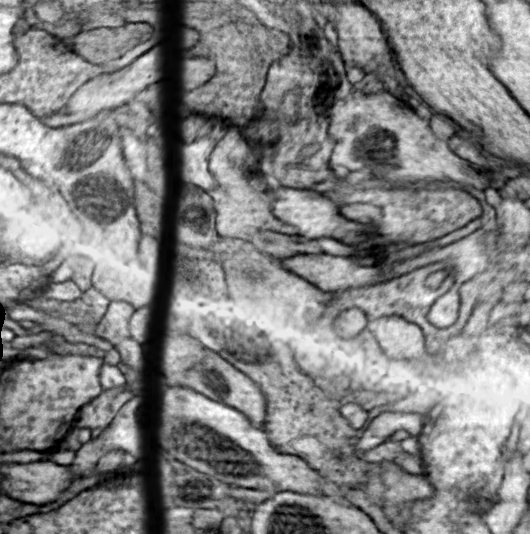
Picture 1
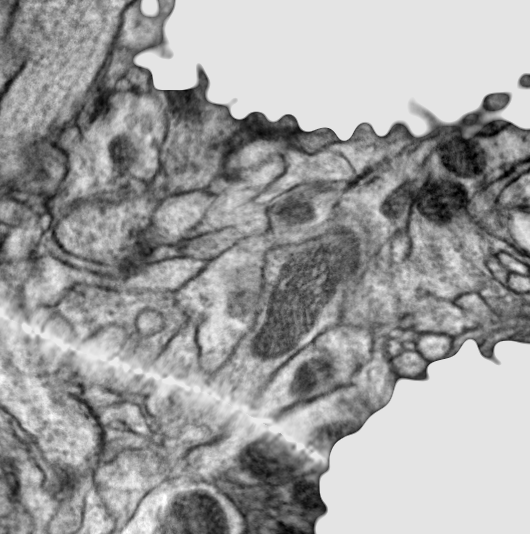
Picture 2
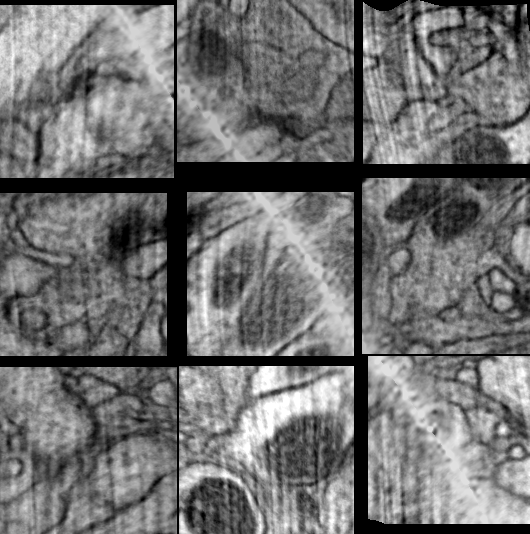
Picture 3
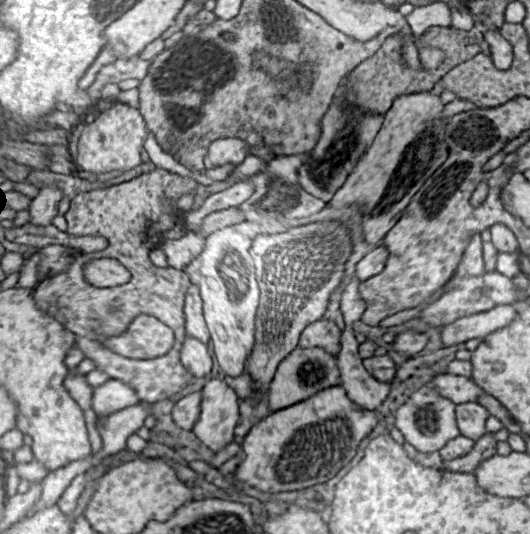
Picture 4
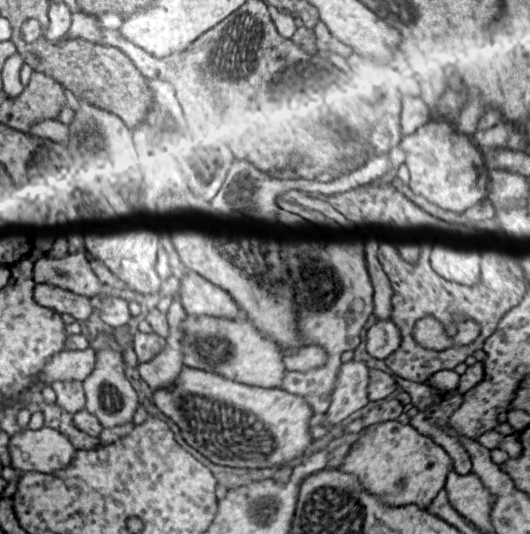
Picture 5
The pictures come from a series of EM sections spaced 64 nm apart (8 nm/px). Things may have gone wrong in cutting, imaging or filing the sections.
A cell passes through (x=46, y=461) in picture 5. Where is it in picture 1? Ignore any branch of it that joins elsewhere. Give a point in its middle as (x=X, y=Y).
(x=36, y=483)

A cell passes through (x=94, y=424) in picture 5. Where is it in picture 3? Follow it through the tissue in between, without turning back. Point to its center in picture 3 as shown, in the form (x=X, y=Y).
(x=475, y=452)

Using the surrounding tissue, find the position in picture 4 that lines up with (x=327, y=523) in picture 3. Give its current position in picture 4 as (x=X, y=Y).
(x=343, y=516)

